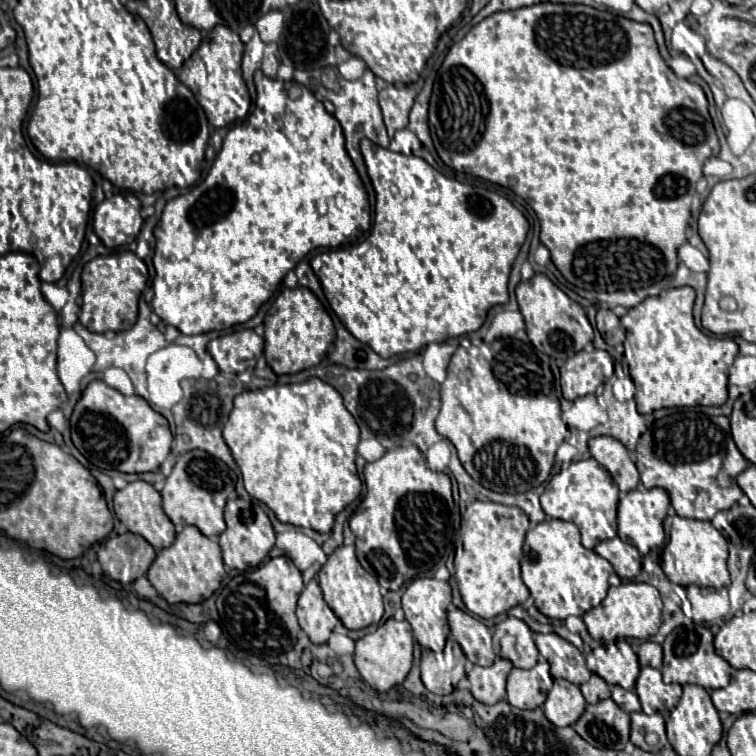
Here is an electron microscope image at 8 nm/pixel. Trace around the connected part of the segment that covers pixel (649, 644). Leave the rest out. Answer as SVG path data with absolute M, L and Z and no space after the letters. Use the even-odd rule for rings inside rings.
M645 641L641 647L639 647L639 663L641 667L655 667L655 669L661 669L661 661L663 661L663 651L661 651L661 645L659 643L653 643L653 641Z

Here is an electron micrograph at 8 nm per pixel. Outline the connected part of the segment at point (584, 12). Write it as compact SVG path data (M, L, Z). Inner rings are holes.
M529 5L525 9L493 13L491 17L475 25L459 43L449 49L437 73L429 105L429 127L435 149L445 165L453 167L455 171L469 173L507 187L533 207L541 223L541 243L551 251L555 267L571 285L587 291L609 293L619 289L627 291L649 287L675 273L679 265L677 247L687 243L685 231L691 217L689 209L697 191L695 185L703 177L703 163L711 155L719 153L719 139L711 123L705 91L699 85L677 77L667 67L663 57L659 55L651 25L585 5Z

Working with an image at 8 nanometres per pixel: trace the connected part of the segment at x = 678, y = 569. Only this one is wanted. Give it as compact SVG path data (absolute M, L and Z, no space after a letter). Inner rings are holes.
M668 515L664 520L664 530L669 533L667 547L663 549L663 571L665 575L681 585L699 585L699 587L727 587L729 571L727 571L727 539L709 523L697 519L685 519L679 515Z

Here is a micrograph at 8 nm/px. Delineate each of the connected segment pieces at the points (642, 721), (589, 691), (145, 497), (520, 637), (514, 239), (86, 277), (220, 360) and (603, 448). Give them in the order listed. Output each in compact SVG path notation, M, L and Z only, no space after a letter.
M643 711L631 713L631 743L643 751L651 751L651 747L645 743L645 733L657 733L659 735L659 747L667 743L665 729L663 729L663 717L659 713L645 715Z
M591 675L591 679L585 685L581 685L581 691L583 691L583 697L587 703L597 703L601 699L611 697L609 685L599 675Z
M145 481L129 483L125 489L115 493L113 509L115 509L115 515L121 519L121 523L125 523L131 533L145 537L155 547L155 551L161 551L175 541L175 527L171 523L171 519L163 513L161 495L159 495L159 491L153 489L153 485L149 485Z
M507 617L495 625L493 647L497 649L499 657L509 659L519 669L531 669L539 661L533 631L517 617Z
M369 139L361 141L361 155L377 195L375 229L365 241L330 249L311 261L329 305L353 337L381 357L419 351L427 343L477 331L493 305L509 301L509 273L529 231L525 215L489 189L447 179L421 157L393 153Z
M119 251L107 257L95 257L83 267L83 305L79 323L95 333L127 331L135 325L139 313L139 297L147 287L147 265L131 251Z
M243 329L209 341L207 349L221 373L237 375L255 367L257 359L263 355L263 337L253 329Z
M593 437L589 451L591 457L611 473L619 491L633 491L639 485L639 471L621 441L613 437Z

